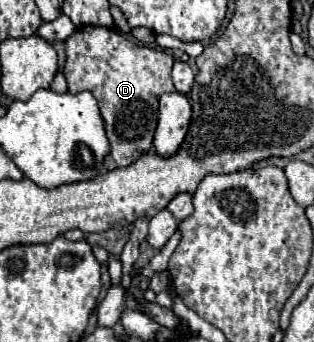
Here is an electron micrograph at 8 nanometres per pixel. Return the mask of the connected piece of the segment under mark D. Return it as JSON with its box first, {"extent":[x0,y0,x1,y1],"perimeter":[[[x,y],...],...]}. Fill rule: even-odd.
{"extent":[63,25,175,169],"perimeter":[[[83,25],[65,41],[67,61],[63,75],[69,93],[89,91],[95,95],[111,151],[105,157],[105,169],[127,167],[153,145],[157,127],[157,103],[163,93],[175,91],[171,81],[173,57],[133,43],[111,27]]]}

